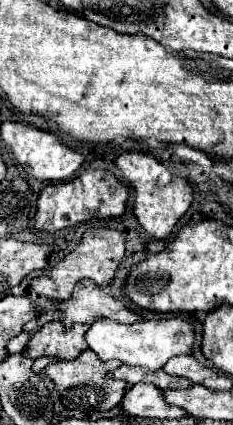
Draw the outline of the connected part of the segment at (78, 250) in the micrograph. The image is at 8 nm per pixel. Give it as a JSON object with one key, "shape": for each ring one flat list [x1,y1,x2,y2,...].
{"shape":[[91,227,83,233,81,241,75,245,75,249,65,255,57,265,55,269,47,271,43,277,37,277,31,281,31,287,49,297,49,299,55,299,55,301,63,301,63,299,69,299,71,297,71,291,75,287,75,283,79,279,93,279,99,287,105,287,111,283,113,279,113,273,115,269,121,265,121,259,123,259,123,253,125,253,125,239,119,231,115,229,105,229,105,227]]}

